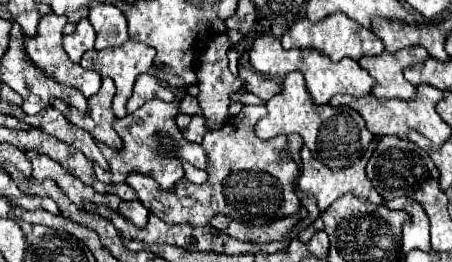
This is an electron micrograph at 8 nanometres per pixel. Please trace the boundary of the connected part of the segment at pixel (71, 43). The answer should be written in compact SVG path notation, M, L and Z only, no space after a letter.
M81 19L77 29L71 35L63 37L63 47L69 55L69 59L75 63L81 61L81 55L85 51L93 49L93 43L95 43L95 31L93 31L89 19Z

